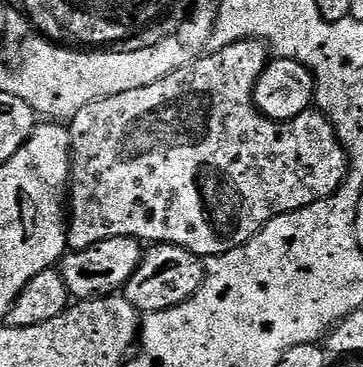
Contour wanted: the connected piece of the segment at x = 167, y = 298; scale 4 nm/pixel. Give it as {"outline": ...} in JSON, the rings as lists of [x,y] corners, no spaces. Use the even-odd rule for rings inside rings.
{"outline":[[[172,243],[153,244],[141,254],[138,269],[134,269],[130,281],[122,288],[122,294],[141,313],[168,311],[192,299],[204,283],[204,269],[203,260],[185,247]]]}

